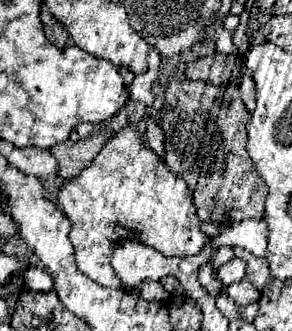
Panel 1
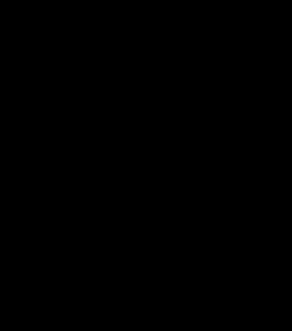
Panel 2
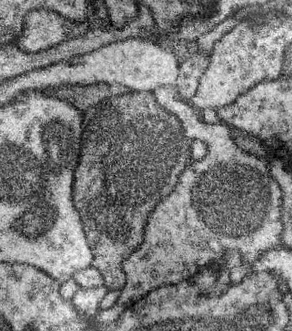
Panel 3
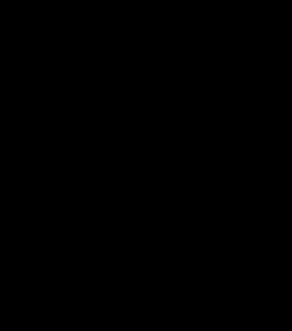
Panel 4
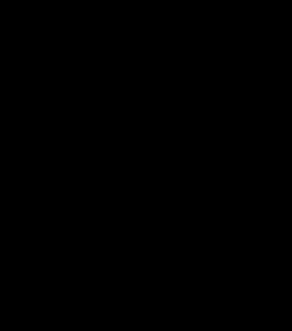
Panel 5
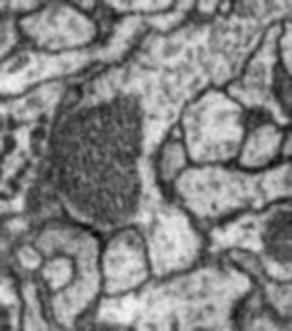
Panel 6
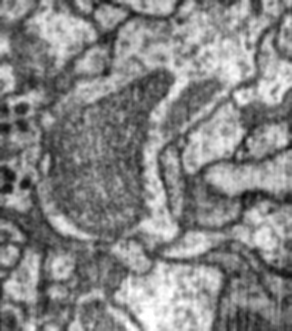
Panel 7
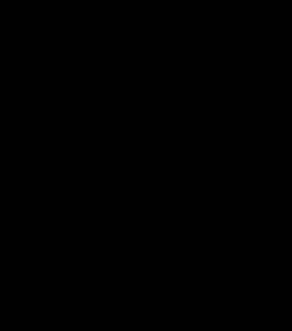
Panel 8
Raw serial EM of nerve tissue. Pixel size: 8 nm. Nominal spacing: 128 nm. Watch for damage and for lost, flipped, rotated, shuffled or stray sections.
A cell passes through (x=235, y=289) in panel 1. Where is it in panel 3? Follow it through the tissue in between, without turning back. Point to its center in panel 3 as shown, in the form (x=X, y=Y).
(x=86, y=302)

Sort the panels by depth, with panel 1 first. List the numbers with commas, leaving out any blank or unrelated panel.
1, 3, 6, 7

